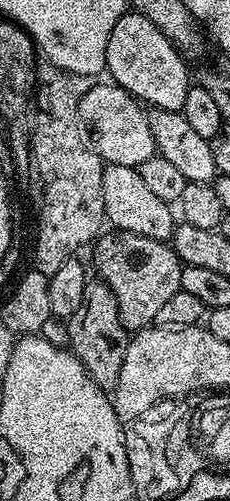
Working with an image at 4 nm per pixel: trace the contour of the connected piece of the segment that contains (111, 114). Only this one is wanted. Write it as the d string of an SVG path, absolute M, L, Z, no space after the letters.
M110 80L98 82L91 84L96 86L89 87L84 94L78 95L77 116L81 120L81 136L85 136L85 144L89 144L89 148L93 148L93 152L97 152L106 165L121 164L138 168L157 154L153 132L149 132L148 111L139 99L125 92L125 88L116 86Z

